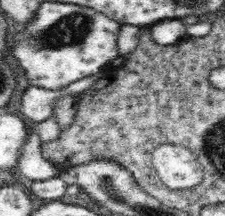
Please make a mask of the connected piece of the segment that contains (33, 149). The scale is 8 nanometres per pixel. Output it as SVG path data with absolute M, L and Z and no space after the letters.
M36 130L18 151L16 174L22 174L32 181L44 181L59 175L60 170L54 168L42 153L42 138L38 138Z

